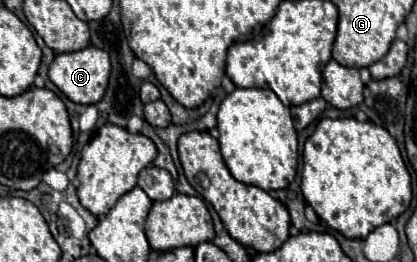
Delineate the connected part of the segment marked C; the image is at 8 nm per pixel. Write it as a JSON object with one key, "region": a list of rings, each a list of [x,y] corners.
{"region":[[[87,47],[87,49],[75,51],[75,53],[57,55],[55,61],[49,67],[49,79],[73,103],[79,103],[79,105],[95,105],[105,95],[105,89],[107,89],[107,83],[109,83],[109,71],[111,71],[109,55],[105,51],[101,51],[101,49],[97,49],[97,47]]]}

